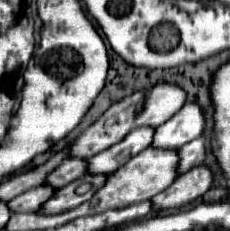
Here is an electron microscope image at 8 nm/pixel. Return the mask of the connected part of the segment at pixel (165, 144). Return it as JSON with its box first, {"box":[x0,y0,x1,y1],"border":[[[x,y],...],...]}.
{"box":[152,102,204,150],"border":[[[186,102],[178,114],[174,114],[168,122],[158,126],[154,132],[152,148],[160,150],[178,150],[186,142],[192,142],[194,138],[200,138],[204,130],[204,116],[198,104]]]}

